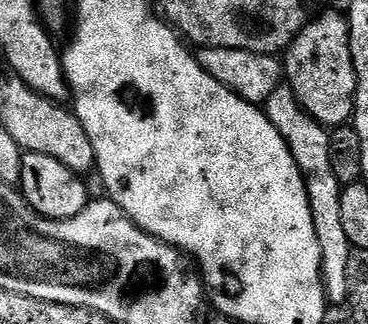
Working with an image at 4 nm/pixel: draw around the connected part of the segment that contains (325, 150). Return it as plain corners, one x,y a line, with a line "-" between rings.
281,86
273,90
265,105
265,118
272,128
281,134
281,138
289,146
297,166
303,171
303,181
307,187
309,206
313,214
313,226
317,230
317,242
323,255
323,282
327,289
328,301
343,300
347,291
347,267
352,254
349,238
345,238
345,229
341,227
341,183
327,167
331,164
331,136
324,125
315,121
307,111
299,105
299,99
289,86

